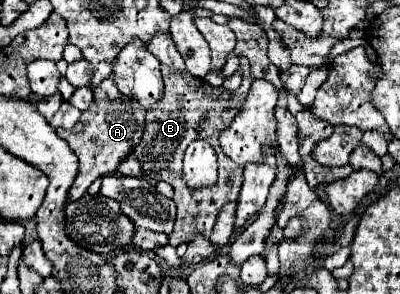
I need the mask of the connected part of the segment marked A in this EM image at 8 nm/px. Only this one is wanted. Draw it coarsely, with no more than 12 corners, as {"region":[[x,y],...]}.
{"region":[[107,77],[71,129],[71,201],[141,141],[145,111]]}

